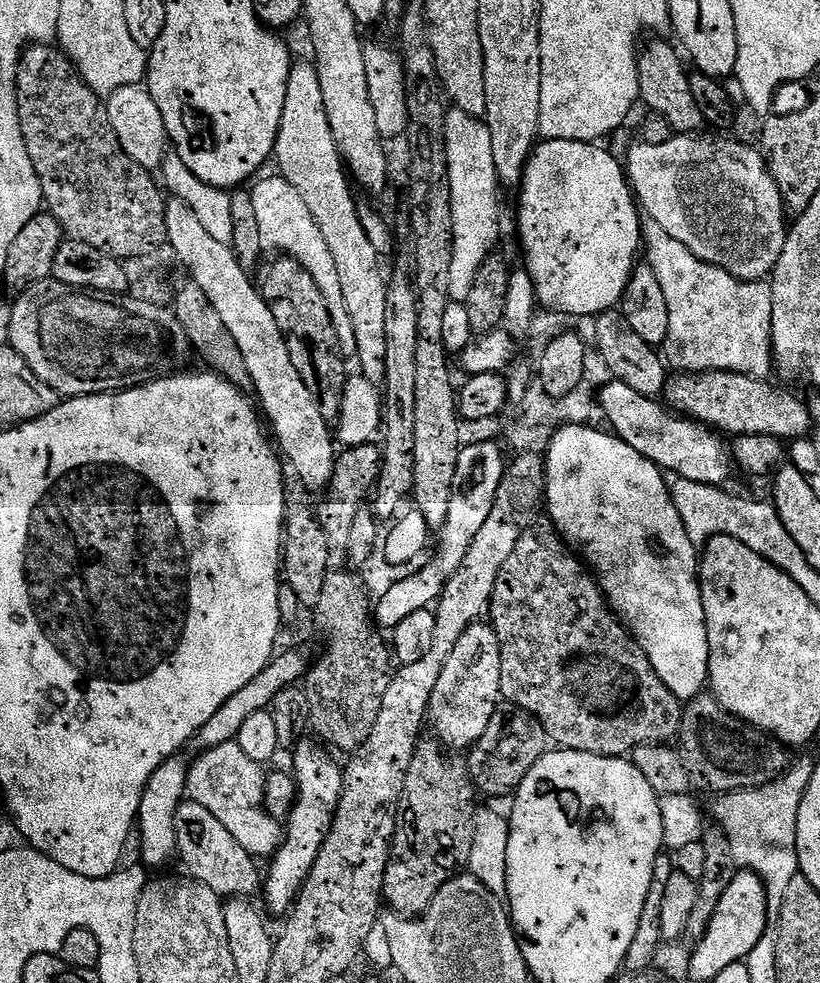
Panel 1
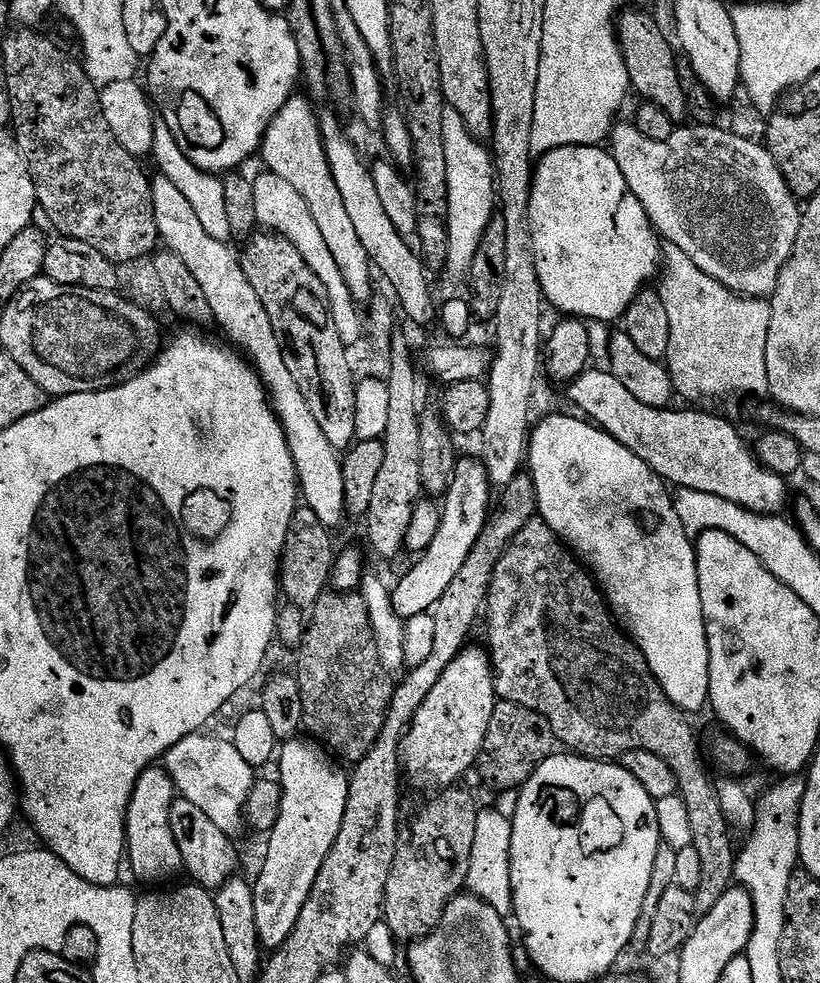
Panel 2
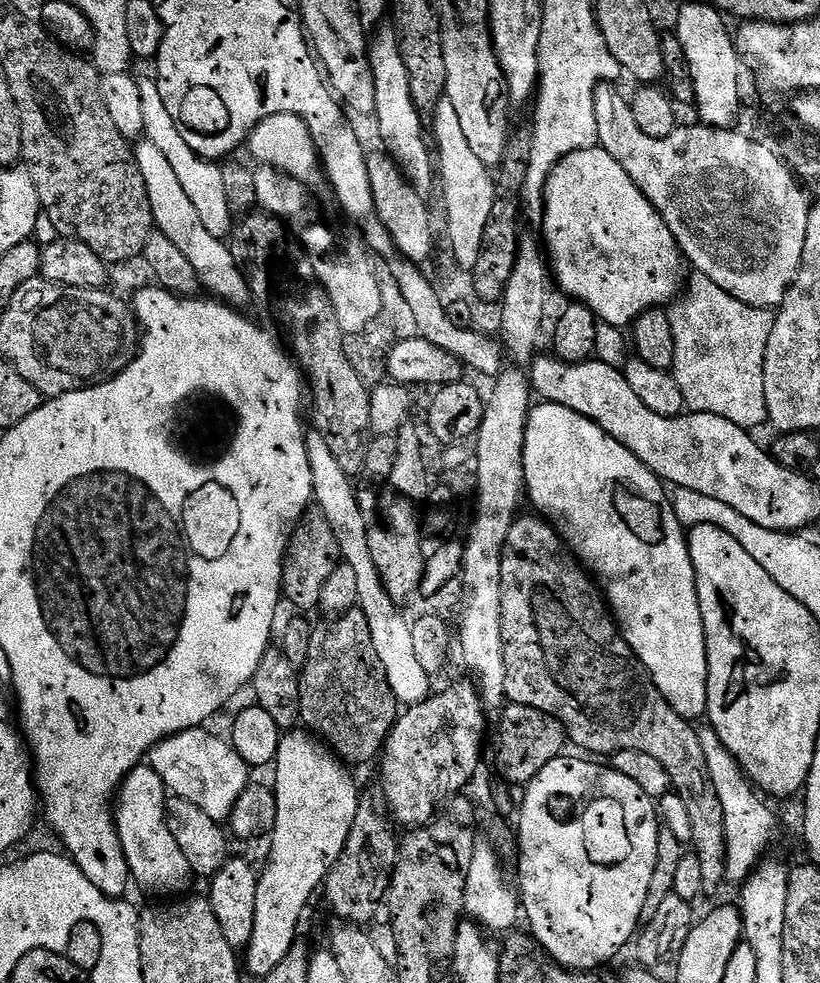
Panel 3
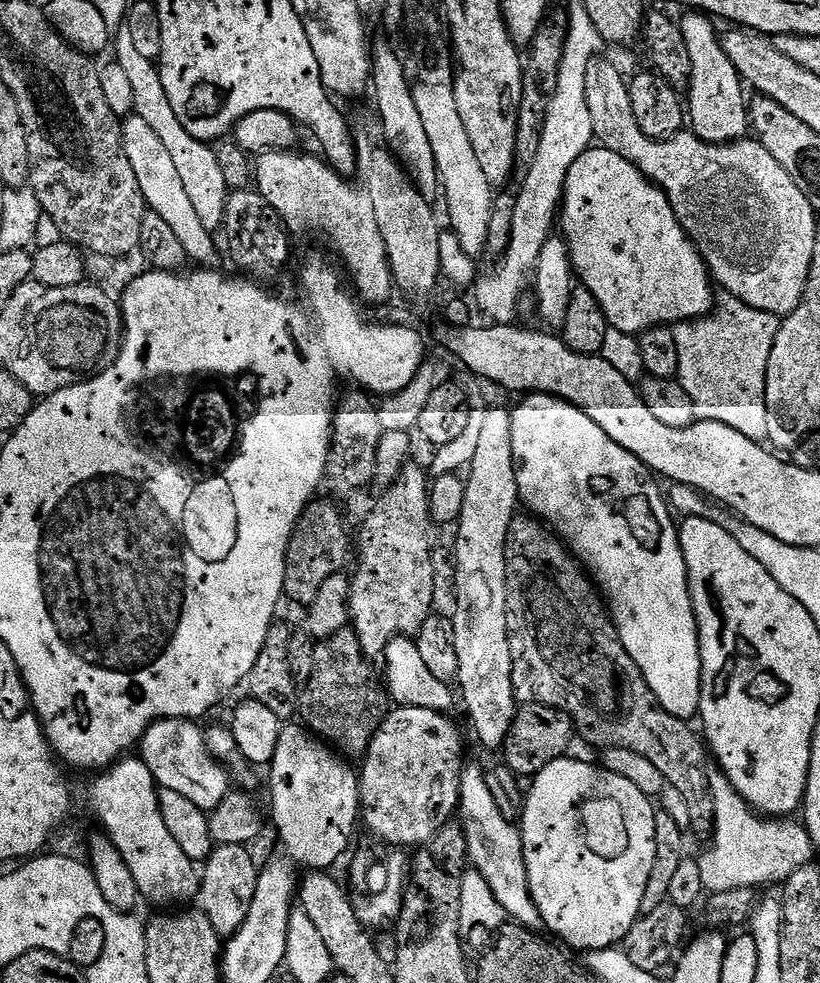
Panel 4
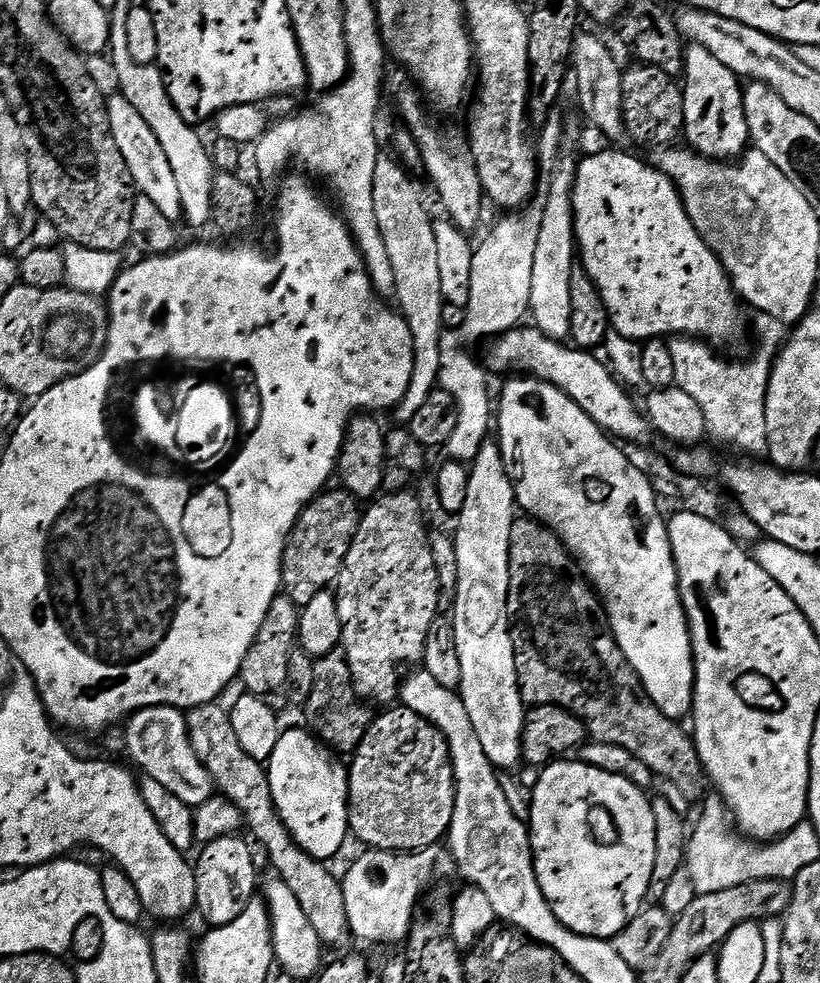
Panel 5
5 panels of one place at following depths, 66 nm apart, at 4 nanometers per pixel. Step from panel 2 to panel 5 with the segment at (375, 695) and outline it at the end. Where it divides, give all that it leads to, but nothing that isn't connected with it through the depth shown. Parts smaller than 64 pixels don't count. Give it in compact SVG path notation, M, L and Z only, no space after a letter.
M343 651L321 656L314 663L314 690L309 694L308 720L311 731L319 736L329 748L337 753L355 753L356 747L366 738L374 719L369 705L356 694L356 683L352 680L352 670Z

